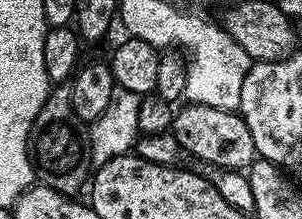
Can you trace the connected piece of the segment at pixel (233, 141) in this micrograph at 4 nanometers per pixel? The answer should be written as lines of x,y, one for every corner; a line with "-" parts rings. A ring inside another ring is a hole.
187,102
185,106
177,108
172,133
187,156
195,155
202,163
227,167
230,171
238,171
241,167
242,170
249,168
256,158
254,142
248,125
237,110
225,111
219,107
191,102

